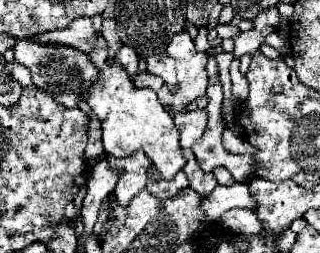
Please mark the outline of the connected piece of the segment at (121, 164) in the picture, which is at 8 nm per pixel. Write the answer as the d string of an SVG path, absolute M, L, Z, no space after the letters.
M134 151L132 155L122 157L122 159L106 155L106 159L112 171L124 171L118 177L114 195L120 201L120 205L128 205L128 201L146 187L146 171L152 163L148 161L148 157L144 157L142 151Z

